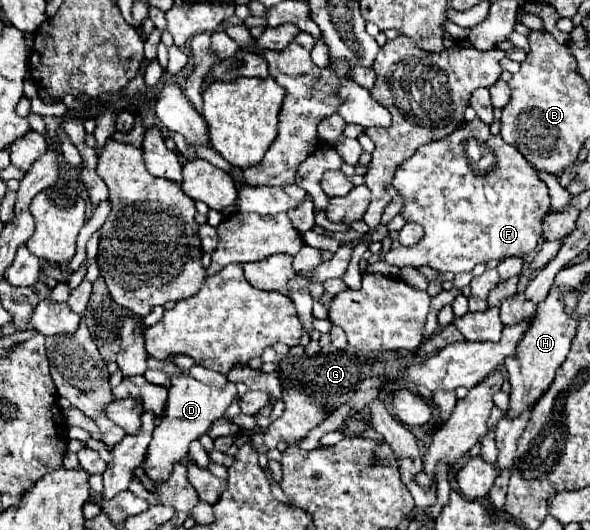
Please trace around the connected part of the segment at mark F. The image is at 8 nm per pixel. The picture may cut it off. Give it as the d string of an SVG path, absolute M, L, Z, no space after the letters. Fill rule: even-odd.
M474 119L462 129L456 129L450 137L440 141L430 141L416 149L416 153L406 159L394 175L392 185L404 195L404 205L400 215L406 221L420 223L424 227L424 237L409 247L400 246L382 257L388 265L430 265L436 271L472 271L478 263L488 263L490 259L504 257L526 257L538 249L542 241L542 215L550 209L548 187L538 179L532 165L522 157L518 149L508 145L500 135L494 137L486 123ZM468 139L476 139L484 151L480 161L470 161L466 155Z

